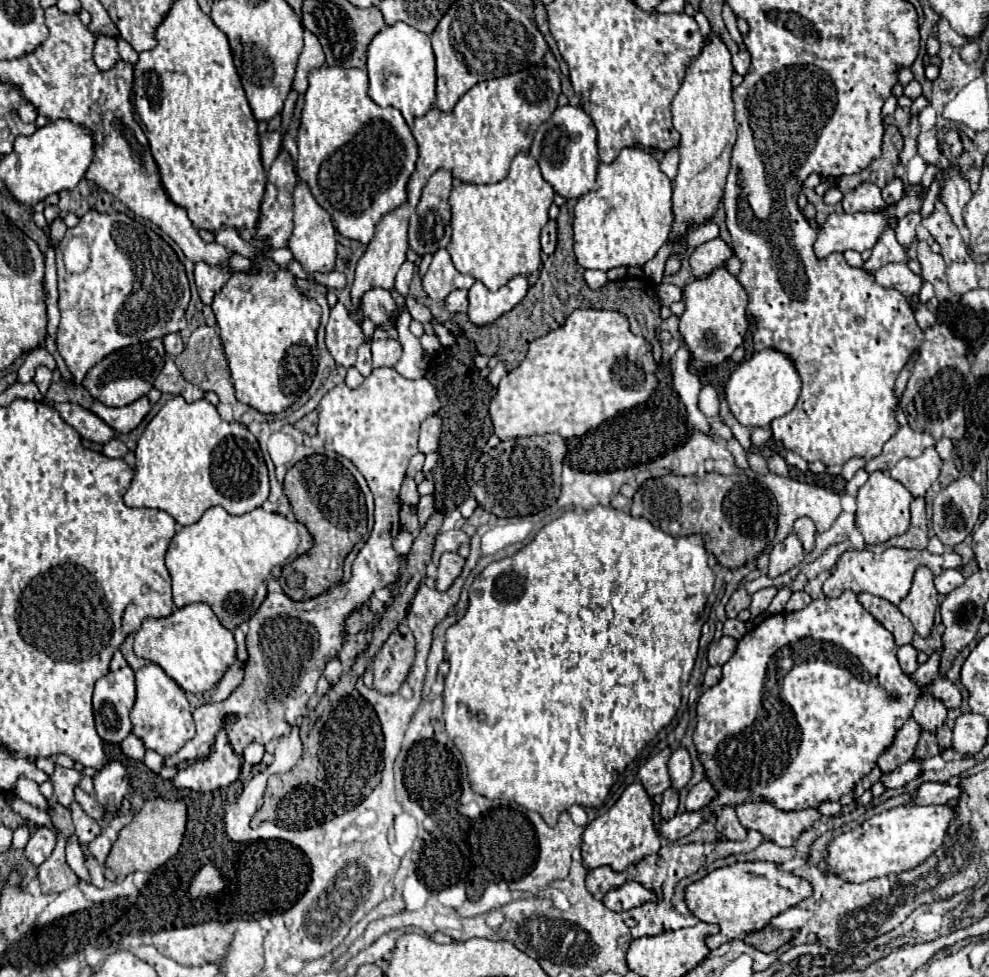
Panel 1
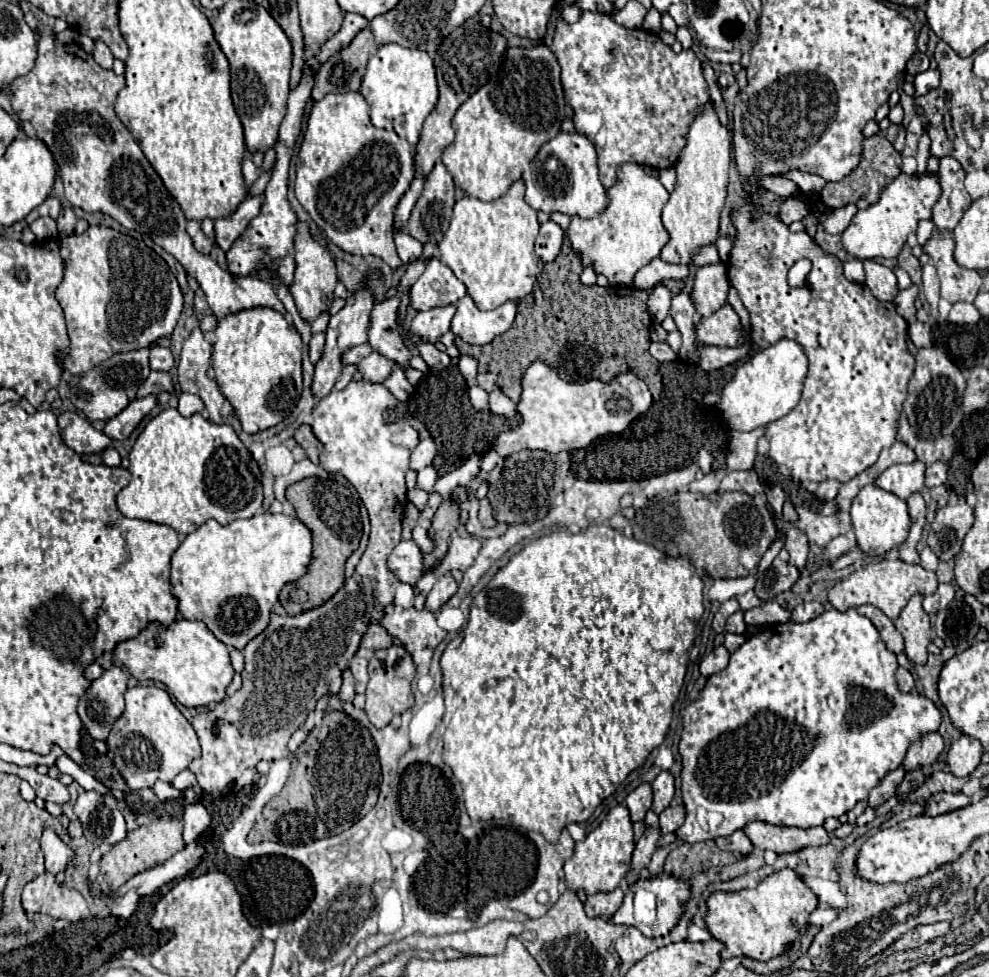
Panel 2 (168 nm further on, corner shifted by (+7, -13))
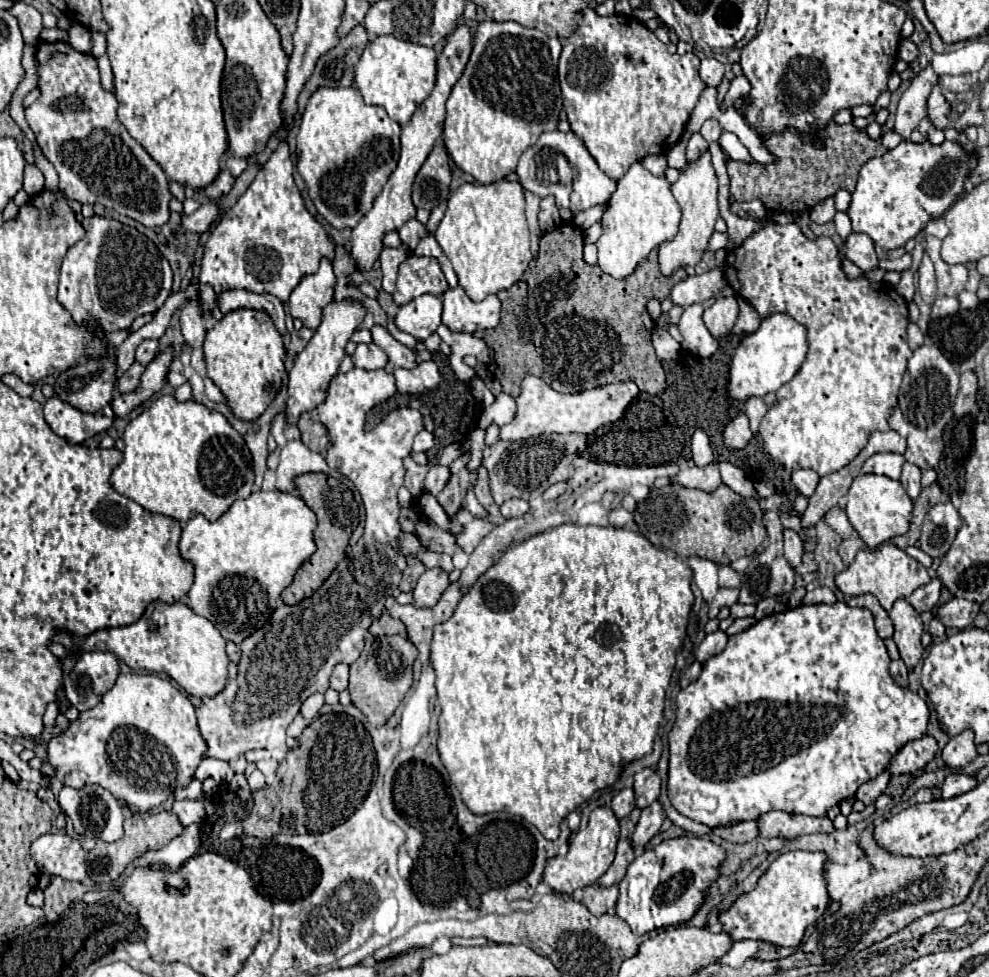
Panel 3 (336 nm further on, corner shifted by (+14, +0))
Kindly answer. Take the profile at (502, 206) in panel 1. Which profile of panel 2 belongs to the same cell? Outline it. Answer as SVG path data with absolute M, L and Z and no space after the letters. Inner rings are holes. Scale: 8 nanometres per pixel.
M522 181L512 183L506 195L490 203L466 195L456 201L450 227L438 243L440 261L466 285L478 309L496 309L506 301L526 297L534 289L536 275L540 273L540 259L534 253L538 227L536 211L524 201Z

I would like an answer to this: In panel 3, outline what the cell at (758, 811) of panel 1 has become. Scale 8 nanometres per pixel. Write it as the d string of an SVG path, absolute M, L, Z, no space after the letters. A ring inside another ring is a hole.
M767 812L765 816L757 818L757 826L759 826L759 836L785 838L785 840L803 834L833 830L833 822L829 818L813 818L813 816L789 814L789 812Z

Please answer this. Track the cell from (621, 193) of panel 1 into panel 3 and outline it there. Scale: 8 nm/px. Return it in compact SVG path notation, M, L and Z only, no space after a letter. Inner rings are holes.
M641 162L631 164L629 172L617 182L617 190L605 202L605 212L601 218L603 234L597 240L597 264L603 272L613 278L629 276L635 266L649 256L653 248L657 248L665 240L671 240L677 234L681 210L669 186L671 184L665 178L645 170Z

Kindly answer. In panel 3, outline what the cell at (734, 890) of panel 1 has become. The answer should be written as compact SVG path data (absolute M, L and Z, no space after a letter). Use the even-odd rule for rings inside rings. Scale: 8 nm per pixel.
M785 852L771 862L769 870L759 878L755 890L741 894L727 910L719 914L723 930L731 940L763 940L775 946L797 946L805 928L813 924L827 908L827 886L823 880L823 852Z

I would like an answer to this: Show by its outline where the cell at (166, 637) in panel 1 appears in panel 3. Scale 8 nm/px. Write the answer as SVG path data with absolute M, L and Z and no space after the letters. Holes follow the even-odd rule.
M151 602L145 614L135 624L121 628L105 628L87 636L83 642L83 650L113 652L133 670L151 670L167 674L189 696L197 698L203 696L213 698L227 684L229 658L225 654L223 636L209 620L197 616L187 604L181 602L175 604Z

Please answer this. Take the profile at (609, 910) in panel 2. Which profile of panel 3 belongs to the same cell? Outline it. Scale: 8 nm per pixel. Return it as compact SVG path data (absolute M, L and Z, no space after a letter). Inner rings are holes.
M587 886L583 890L583 904L589 908L591 914L601 916L605 912L611 912L615 908L615 902L619 898L617 886L609 886L609 888L597 888L597 886Z

